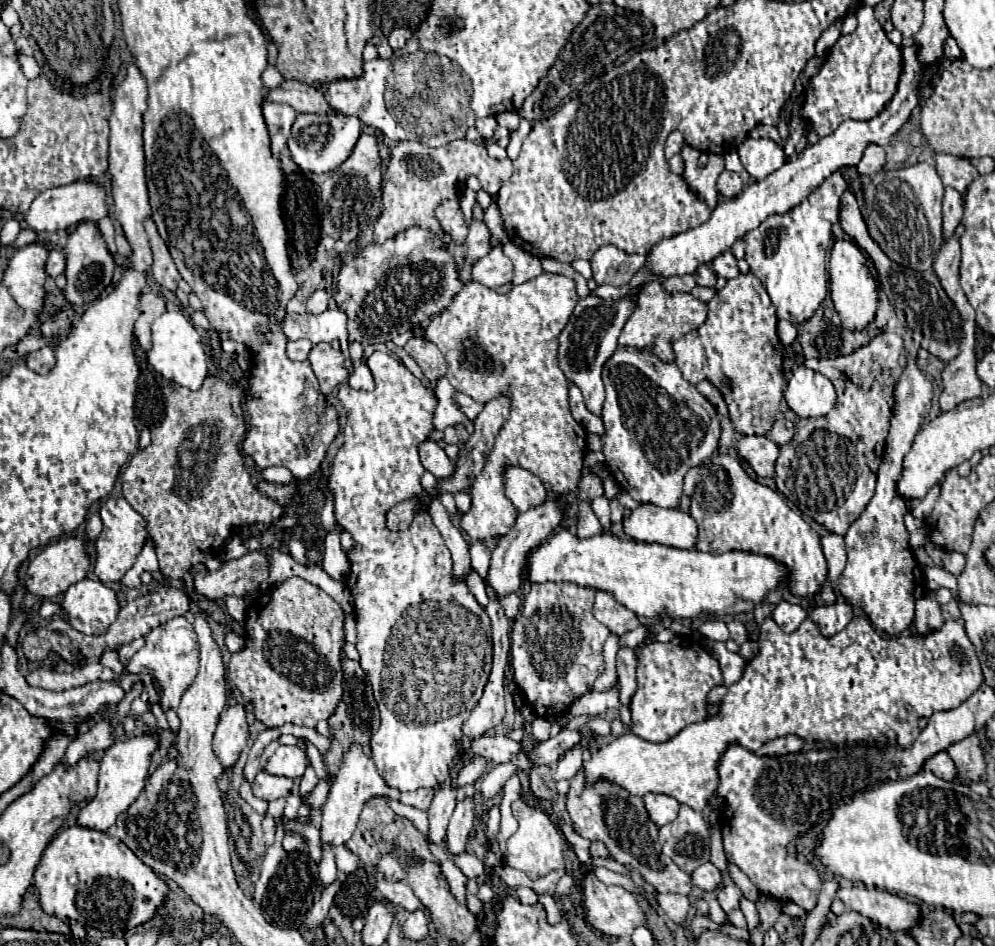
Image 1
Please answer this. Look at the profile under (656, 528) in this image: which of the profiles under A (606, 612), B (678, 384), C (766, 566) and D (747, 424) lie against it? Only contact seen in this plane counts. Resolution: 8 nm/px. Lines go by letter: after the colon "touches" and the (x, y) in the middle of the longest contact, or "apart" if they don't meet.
A: apart
B: touches (659, 505)
C: touches (664, 545)
D: apart

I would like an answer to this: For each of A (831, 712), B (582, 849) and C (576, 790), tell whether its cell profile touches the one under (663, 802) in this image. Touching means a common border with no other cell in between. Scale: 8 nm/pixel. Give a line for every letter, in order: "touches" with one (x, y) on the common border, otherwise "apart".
A: touches (665, 794)
B: apart
C: touches (648, 813)

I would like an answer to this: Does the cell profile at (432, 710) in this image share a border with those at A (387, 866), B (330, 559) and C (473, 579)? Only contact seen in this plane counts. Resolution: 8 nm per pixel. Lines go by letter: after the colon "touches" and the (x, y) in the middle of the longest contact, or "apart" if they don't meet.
A: apart
B: touches (349, 566)
C: touches (473, 595)

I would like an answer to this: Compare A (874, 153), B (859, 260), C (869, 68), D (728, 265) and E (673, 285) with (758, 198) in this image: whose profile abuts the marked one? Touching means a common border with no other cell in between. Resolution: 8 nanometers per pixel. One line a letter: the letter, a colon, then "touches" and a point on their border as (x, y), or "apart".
A: touches (866, 147)
B: apart
C: touches (852, 119)
D: touches (718, 254)
E: touches (680, 275)

